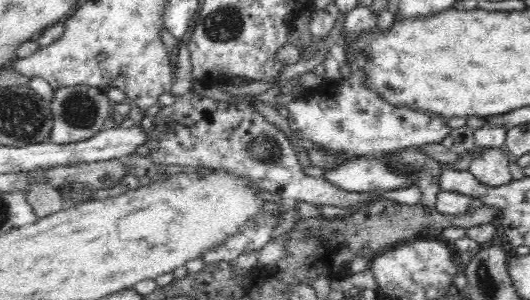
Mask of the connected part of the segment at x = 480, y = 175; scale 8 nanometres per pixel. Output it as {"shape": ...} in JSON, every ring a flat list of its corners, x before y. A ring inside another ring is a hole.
{"shape":[[503,147,482,148,468,170,479,182,489,186,505,185,513,180,509,172,509,157,503,152]]}

